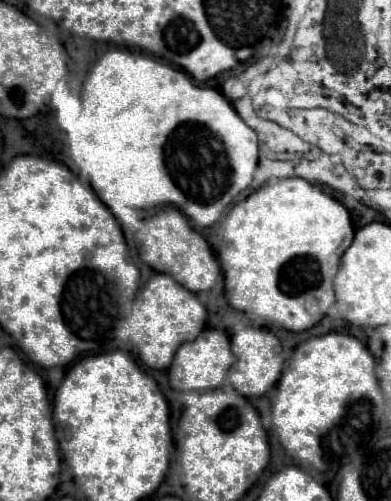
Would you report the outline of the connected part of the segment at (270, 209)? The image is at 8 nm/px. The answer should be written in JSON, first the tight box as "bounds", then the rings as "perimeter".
{"bounds":[221,177,353,331],"perimeter":[[[299,177],[279,179],[263,185],[247,199],[239,201],[225,217],[221,267],[225,275],[227,303],[237,311],[267,317],[287,331],[305,331],[319,323],[325,317],[327,309],[335,303],[333,277],[351,241],[353,225],[347,209],[339,201],[323,193],[317,185]]]}

